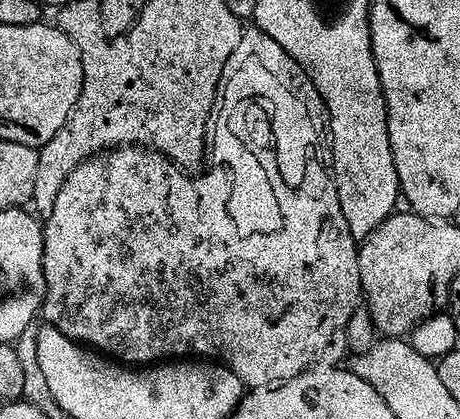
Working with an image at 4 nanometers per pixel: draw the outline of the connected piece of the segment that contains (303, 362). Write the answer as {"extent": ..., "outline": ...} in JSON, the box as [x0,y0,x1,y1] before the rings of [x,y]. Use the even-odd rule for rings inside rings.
{"extent":[42,29,362,389],"outline":[[[248,29],[242,41],[238,41],[238,49],[234,49],[234,57],[230,57],[224,76],[227,78],[225,89],[228,103],[224,103],[224,119],[220,119],[220,139],[226,141],[228,163],[224,163],[224,167],[216,167],[208,179],[194,181],[184,177],[170,165],[161,151],[139,145],[118,147],[103,155],[95,155],[93,159],[78,165],[74,173],[70,173],[70,181],[66,181],[62,187],[54,209],[46,216],[43,224],[44,276],[48,293],[42,315],[48,318],[45,320],[51,326],[66,333],[66,337],[125,365],[156,365],[161,361],[176,361],[181,357],[223,361],[242,380],[245,388],[268,389],[298,378],[303,371],[327,360],[324,358],[331,353],[335,343],[345,342],[344,334],[350,325],[350,317],[354,317],[357,307],[362,303],[360,253],[358,241],[350,233],[350,225],[346,225],[340,199],[332,199],[332,203],[324,207],[321,203],[311,207],[302,201],[302,195],[308,195],[304,193],[308,189],[304,185],[311,183],[311,180],[308,169],[302,173],[300,169],[308,167],[308,163],[316,159],[316,151],[312,151],[312,147],[317,147],[316,135],[325,135],[320,132],[322,97],[308,74],[296,64],[290,53],[286,53],[286,49],[282,49],[282,45],[278,45],[278,41],[274,41],[274,37],[259,29]],[[288,139],[300,139],[308,151],[292,153],[292,143],[288,143]],[[296,219],[301,219],[302,225],[297,226]]]}

